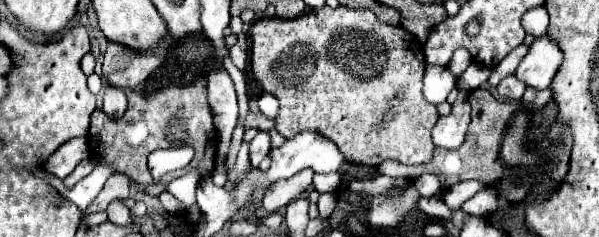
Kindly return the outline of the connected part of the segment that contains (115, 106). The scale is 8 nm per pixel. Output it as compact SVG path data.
M106 86L104 90L104 106L102 110L108 116L122 116L128 108L128 100L124 90L116 90L116 86Z

